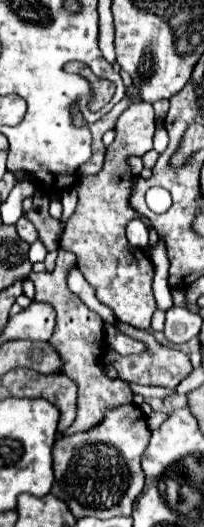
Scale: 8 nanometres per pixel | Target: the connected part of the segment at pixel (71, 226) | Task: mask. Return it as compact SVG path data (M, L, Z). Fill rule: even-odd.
M133 102L117 120L115 126L115 142L107 148L105 154L105 164L103 170L95 176L79 176L77 180L77 192L79 192L79 204L73 212L73 216L67 220L65 224L65 232L61 236L61 248L77 254L79 258L79 270L85 276L85 280L89 284L93 284L97 298L107 304L119 322L125 322L133 328L139 330L147 330L151 326L151 316L157 310L157 302L153 298L153 264L147 258L147 254L139 248L133 248L127 238L125 238L125 226L127 222L137 218L137 212L131 208L129 204L129 196L133 192L133 174L129 168L127 158L131 156L143 156L147 150L153 148L153 132L155 132L155 114L153 114L153 106L145 104L145 102Z

